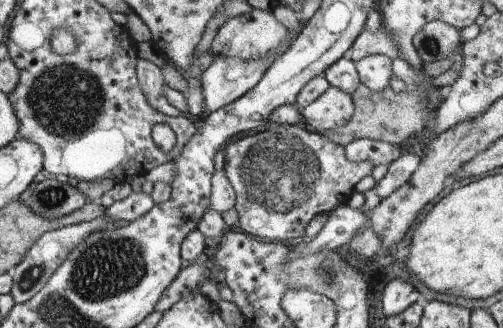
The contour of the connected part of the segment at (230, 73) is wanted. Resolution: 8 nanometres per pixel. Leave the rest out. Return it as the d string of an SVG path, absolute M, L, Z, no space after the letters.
M289 44L270 59L242 61L236 58L215 58L214 63L203 72L200 80L204 88L204 107L207 113L219 111L228 104L247 95L266 75L268 68L275 63Z

